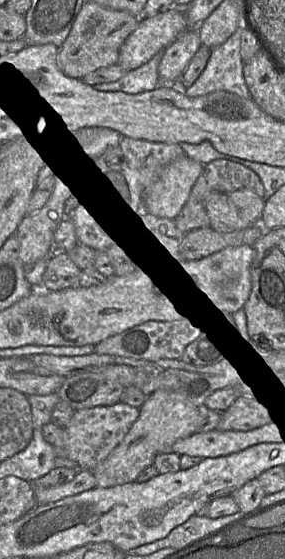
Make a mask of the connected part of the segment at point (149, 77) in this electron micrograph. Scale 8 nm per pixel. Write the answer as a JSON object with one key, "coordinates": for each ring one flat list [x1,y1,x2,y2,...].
{"coordinates":[[160,51,147,63,128,71,115,82,101,83,92,87,99,92,124,92,126,94,138,94,154,90,160,85,158,66,162,53,163,51]]}

